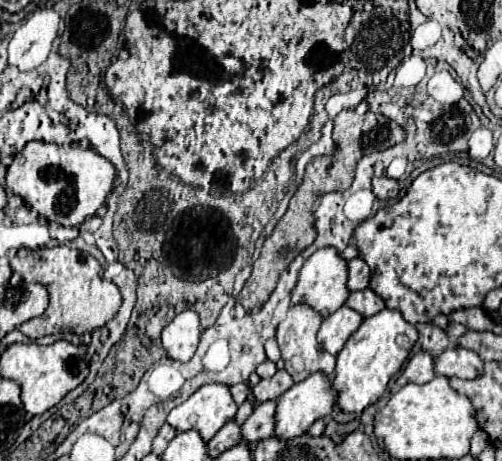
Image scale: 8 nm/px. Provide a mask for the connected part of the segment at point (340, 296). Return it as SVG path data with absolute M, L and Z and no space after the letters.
M323 247L319 251L315 251L307 263L303 265L301 273L299 273L299 281L297 287L291 295L291 303L309 303L311 307L315 307L323 319L329 317L331 313L335 313L341 305L345 305L347 297L349 297L349 289L347 289L347 277L349 277L349 267L347 261L341 257L341 253L333 247Z

